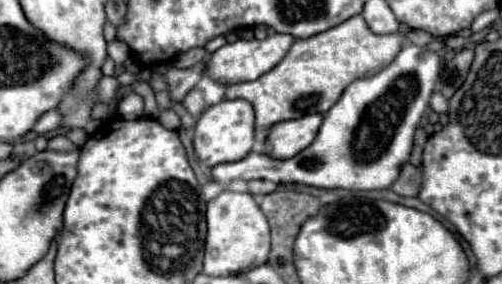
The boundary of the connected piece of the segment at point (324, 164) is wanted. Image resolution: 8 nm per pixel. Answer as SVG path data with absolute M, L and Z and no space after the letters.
M406 43L396 59L380 73L352 81L334 107L324 115L324 123L310 147L302 153L278 161L266 153L250 153L234 163L220 163L212 169L214 181L268 179L274 183L298 183L318 189L372 191L390 189L400 169L410 159L414 131L428 109L430 95L440 77L440 57L414 43Z

